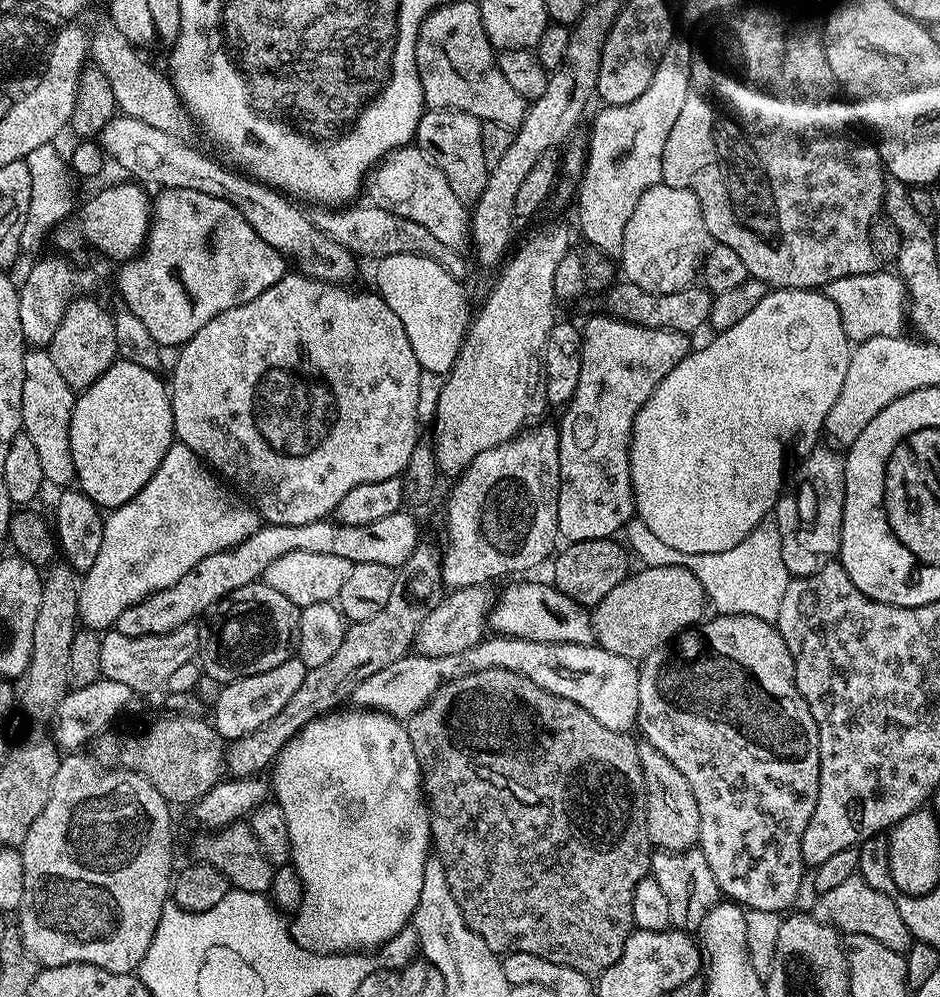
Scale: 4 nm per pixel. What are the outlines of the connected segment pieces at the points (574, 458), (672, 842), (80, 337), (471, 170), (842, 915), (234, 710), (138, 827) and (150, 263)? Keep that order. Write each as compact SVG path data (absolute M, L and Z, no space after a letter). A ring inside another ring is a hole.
M605 315L604 320L588 320L582 324L580 334L580 369L578 384L572 395L571 404L580 404L580 412L572 416L561 415L558 424L568 424L568 432L576 432L572 448L558 450L560 467L560 493L558 494L557 533L565 541L592 540L615 537L634 516L634 497L632 495L632 475L628 461L628 445L631 443L632 427L638 410L652 396L652 391L666 373L690 351L689 337L682 332L667 332L664 328L643 328L621 320L618 316ZM588 408L604 412L596 420L588 420Z
M651 750L641 751L640 765L646 786L646 822L649 841L657 849L666 852L685 852L700 839L700 819L698 802L690 782L678 771L678 766L666 758L666 754Z
M80 296L68 301L66 314L62 322L58 322L58 330L54 330L54 338L46 346L50 358L54 362L58 374L62 374L62 379L66 381L66 386L70 386L73 392L79 394L85 388L89 388L98 377L108 369L111 364L115 364L118 355L116 352L113 313L104 309L92 296Z
M428 108L420 115L414 144L432 159L442 174L446 174L446 182L450 182L460 200L474 202L480 197L490 169L482 154L482 121L474 118L474 114L453 108Z
M858 874L846 878L846 882L834 886L834 890L819 893L815 898L817 900L814 915L818 922L831 924L844 934L867 934L869 938L882 942L882 946L890 946L890 950L901 954L907 952L912 945L910 930L906 922L902 922L902 914L898 914L898 906L891 896L887 896L882 890L874 890L874 886L870 886Z
M293 658L282 662L282 666L274 666L274 670L262 670L262 674L250 674L241 680L234 680L231 684L223 685L216 699L211 705L211 723L221 738L231 742L249 736L266 722L270 722L290 702L290 697L302 686L302 678L306 678L308 667Z
M68 754L61 759L60 765L58 766L58 774L54 774L50 798L46 802L46 806L42 806L42 814L38 814L38 818L34 818L34 826L30 826L30 830L24 839L22 851L20 852L20 857L24 863L24 889L22 890L22 902L18 909L18 917L20 916L18 927L26 950L40 966L53 968L54 966L66 966L67 964L93 964L102 970L110 970L114 974L132 974L139 969L142 958L146 954L146 950L158 930L158 922L162 918L162 910L164 909L164 905L169 903L170 889L174 883L174 867L172 868L172 816L168 813L168 811L170 811L170 805L164 796L158 794L158 790L154 790L154 786L150 786L150 782L146 782L146 778L141 776L139 772L129 770L123 766L105 767L88 754L85 754L85 756L76 755L80 754Z
M163 187L156 194L150 204L148 239L142 251L119 265L120 294L124 298L123 305L138 316L159 345L182 346L194 338L210 318L250 302L250 298L256 298L262 290L281 280L286 274L286 256L267 245L226 199L210 197L196 190Z

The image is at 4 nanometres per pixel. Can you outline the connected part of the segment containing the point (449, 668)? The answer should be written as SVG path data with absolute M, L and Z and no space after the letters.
M493 635L485 638L480 643L469 648L467 652L458 656L421 656L409 654L390 662L378 674L370 674L370 678L363 680L350 697L353 705L364 710L387 712L389 716L407 718L413 716L418 710L422 710L428 704L429 698L434 695L443 685L445 680L453 680L465 670L476 671L482 668L505 668L514 674L522 674L530 678L530 682L538 682L550 694L558 694L586 710L590 718L598 718L606 730L627 733L628 727L636 724L638 714L638 682L641 669L633 661L622 658L622 654L614 654L610 650L590 644L547 644L546 642L530 642L513 636Z

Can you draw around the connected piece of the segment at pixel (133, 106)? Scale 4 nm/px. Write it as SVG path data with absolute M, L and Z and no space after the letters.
M104 18L97 26L96 32L94 28L91 33L91 59L106 74L106 82L110 82L111 88L114 89L117 109L125 116L141 119L142 122L160 130L179 133L185 116L180 95L176 92L171 79L161 69L160 73L154 65L147 64L140 57L140 52L141 49L129 42L126 34L122 34L122 30L118 30L118 26L114 26L110 18Z

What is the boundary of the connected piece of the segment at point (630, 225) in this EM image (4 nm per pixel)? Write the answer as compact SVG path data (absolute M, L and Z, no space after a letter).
M661 182L640 195L626 224L623 246L618 253L620 268L629 283L650 293L676 293L693 285L711 245L697 196L688 188L671 187Z

